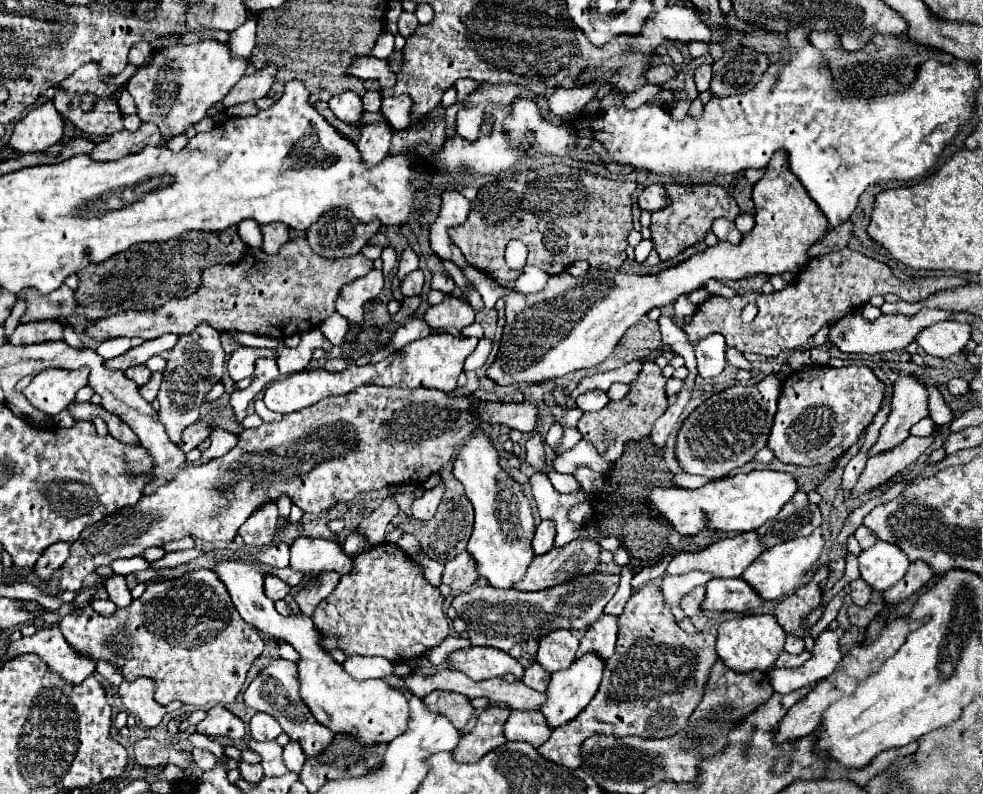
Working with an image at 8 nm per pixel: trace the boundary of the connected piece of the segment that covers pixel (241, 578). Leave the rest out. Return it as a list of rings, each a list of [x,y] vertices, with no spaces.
[[[239,558],[221,560],[215,566],[215,572],[219,580],[227,586],[231,600],[237,608],[237,612],[257,630],[283,640],[291,644],[299,654],[299,692],[303,696],[303,702],[309,706],[315,720],[323,726],[327,726],[333,734],[347,732],[353,734],[361,744],[377,744],[377,742],[391,742],[399,734],[405,732],[407,720],[409,720],[409,704],[407,696],[391,688],[385,680],[373,678],[373,680],[355,680],[351,674],[345,672],[343,664],[339,664],[327,650],[319,646],[321,632],[315,628],[313,620],[299,612],[291,616],[281,616],[275,610],[275,602],[267,598],[263,590],[263,570],[255,566],[253,562],[245,562]]]

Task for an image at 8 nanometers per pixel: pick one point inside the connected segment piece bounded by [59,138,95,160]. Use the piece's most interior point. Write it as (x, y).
(77, 145)

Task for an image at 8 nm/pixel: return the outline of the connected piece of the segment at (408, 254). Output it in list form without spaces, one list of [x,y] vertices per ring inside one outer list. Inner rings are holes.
[[[405,248],[399,258],[399,282],[403,282],[403,278],[417,268],[419,268],[419,256],[413,252],[413,248]]]

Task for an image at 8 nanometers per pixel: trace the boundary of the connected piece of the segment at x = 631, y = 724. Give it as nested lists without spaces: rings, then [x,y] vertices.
[[[645,584],[631,594],[619,616],[619,634],[615,656],[605,662],[603,682],[595,698],[571,722],[553,730],[551,738],[537,752],[565,768],[579,768],[579,748],[593,734],[667,738],[687,726],[687,720],[703,700],[707,676],[717,658],[715,636],[709,632],[683,632],[669,606],[663,600],[661,588]]]

